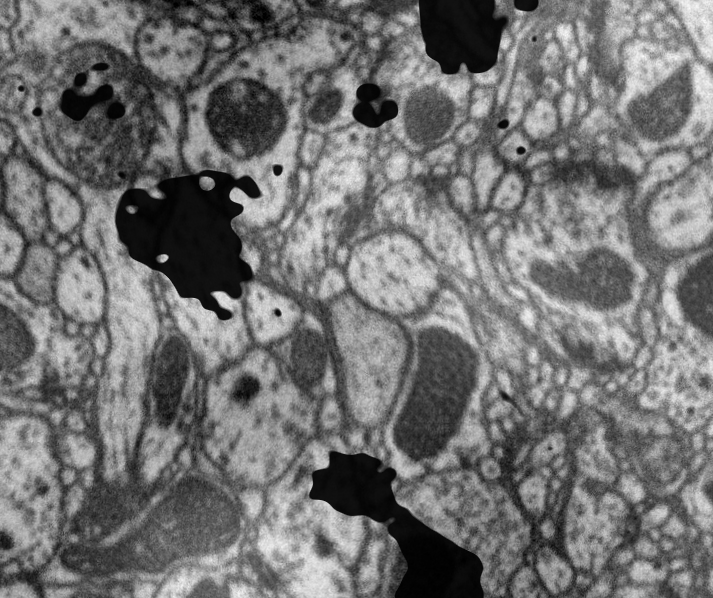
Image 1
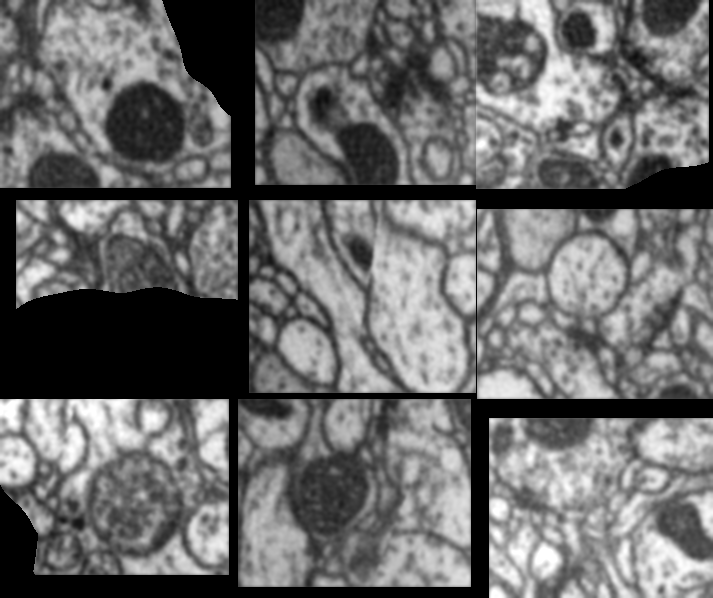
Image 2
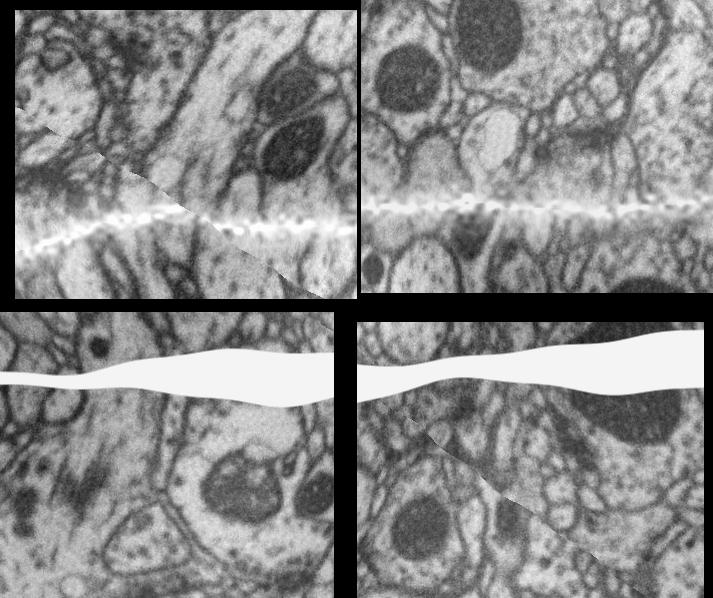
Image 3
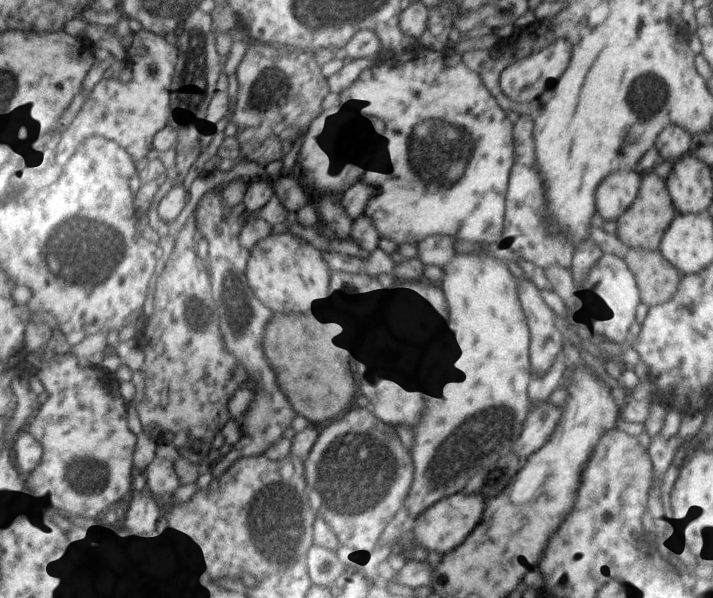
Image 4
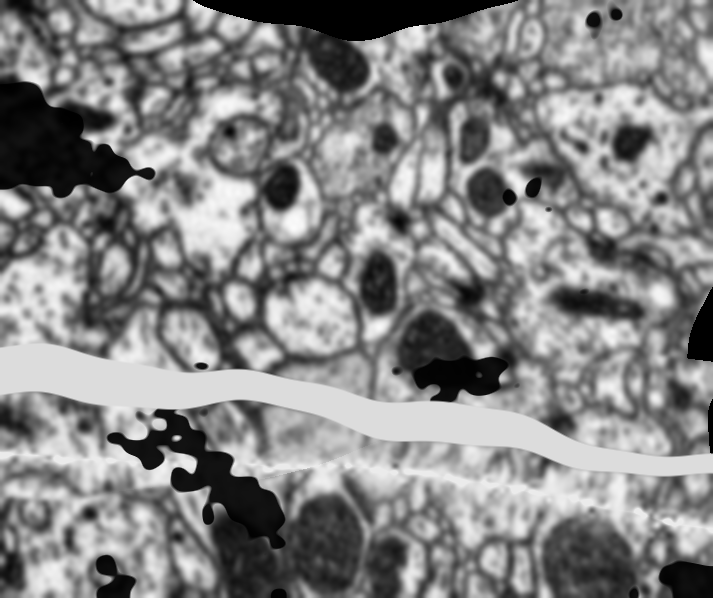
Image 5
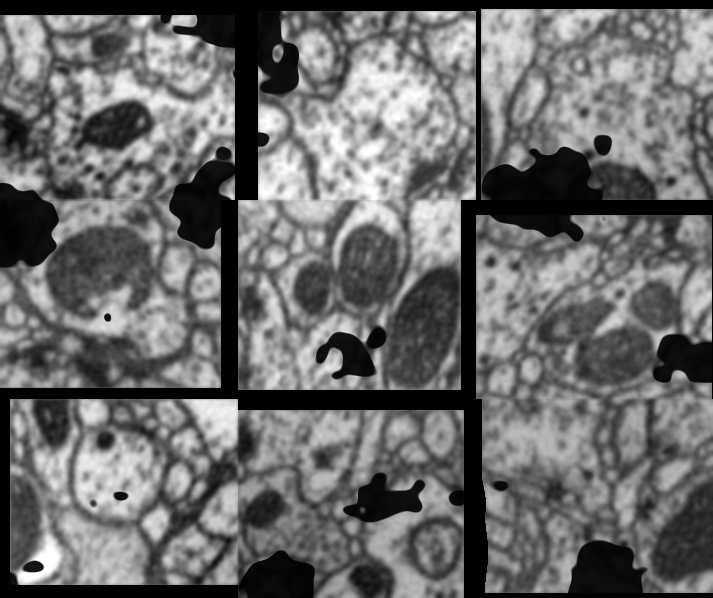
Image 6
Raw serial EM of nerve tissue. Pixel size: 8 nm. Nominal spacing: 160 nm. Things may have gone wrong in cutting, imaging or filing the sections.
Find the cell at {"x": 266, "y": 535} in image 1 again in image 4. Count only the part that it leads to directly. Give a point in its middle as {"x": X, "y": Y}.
{"x": 358, "y": 477}

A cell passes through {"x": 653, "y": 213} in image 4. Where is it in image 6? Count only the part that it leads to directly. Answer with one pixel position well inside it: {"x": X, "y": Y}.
{"x": 451, "y": 50}

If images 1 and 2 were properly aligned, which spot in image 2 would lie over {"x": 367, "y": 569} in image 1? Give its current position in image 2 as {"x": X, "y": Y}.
{"x": 445, "y": 419}

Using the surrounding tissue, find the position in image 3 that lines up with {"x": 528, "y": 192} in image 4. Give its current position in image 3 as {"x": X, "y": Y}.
{"x": 160, "y": 426}

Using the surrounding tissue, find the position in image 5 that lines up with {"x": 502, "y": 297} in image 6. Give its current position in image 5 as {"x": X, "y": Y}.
{"x": 622, "y": 142}

